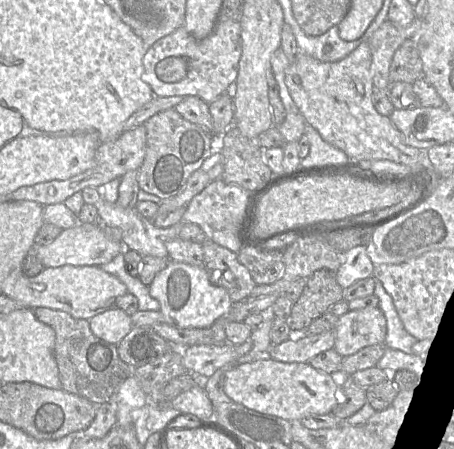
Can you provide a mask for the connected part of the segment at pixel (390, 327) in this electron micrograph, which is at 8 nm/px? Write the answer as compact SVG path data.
M375 279L374 295L377 296L379 308L386 318L386 338L384 344L386 347L411 354L413 344L416 342L417 338L412 336L404 328L392 297L378 279Z

